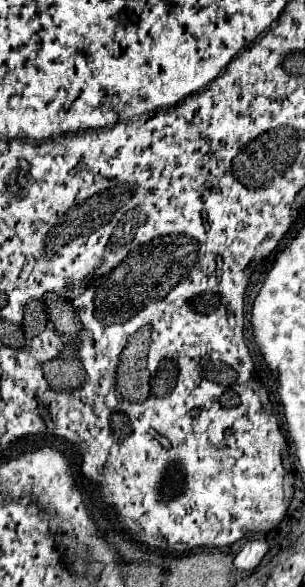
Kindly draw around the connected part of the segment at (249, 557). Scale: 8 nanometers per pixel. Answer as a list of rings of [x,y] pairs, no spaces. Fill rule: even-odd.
[[[248,540],[246,546],[238,552],[238,556],[234,558],[234,568],[236,570],[254,570],[264,554],[268,552],[268,542],[266,540]]]

